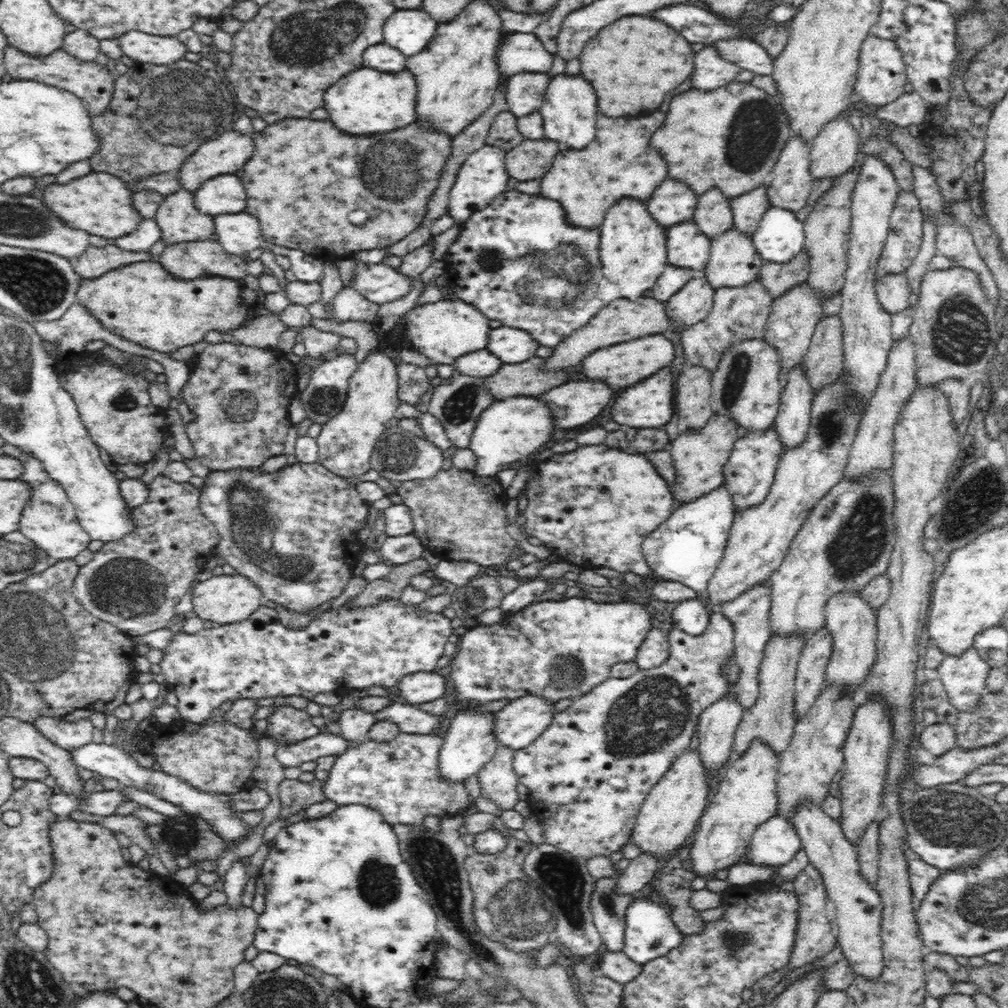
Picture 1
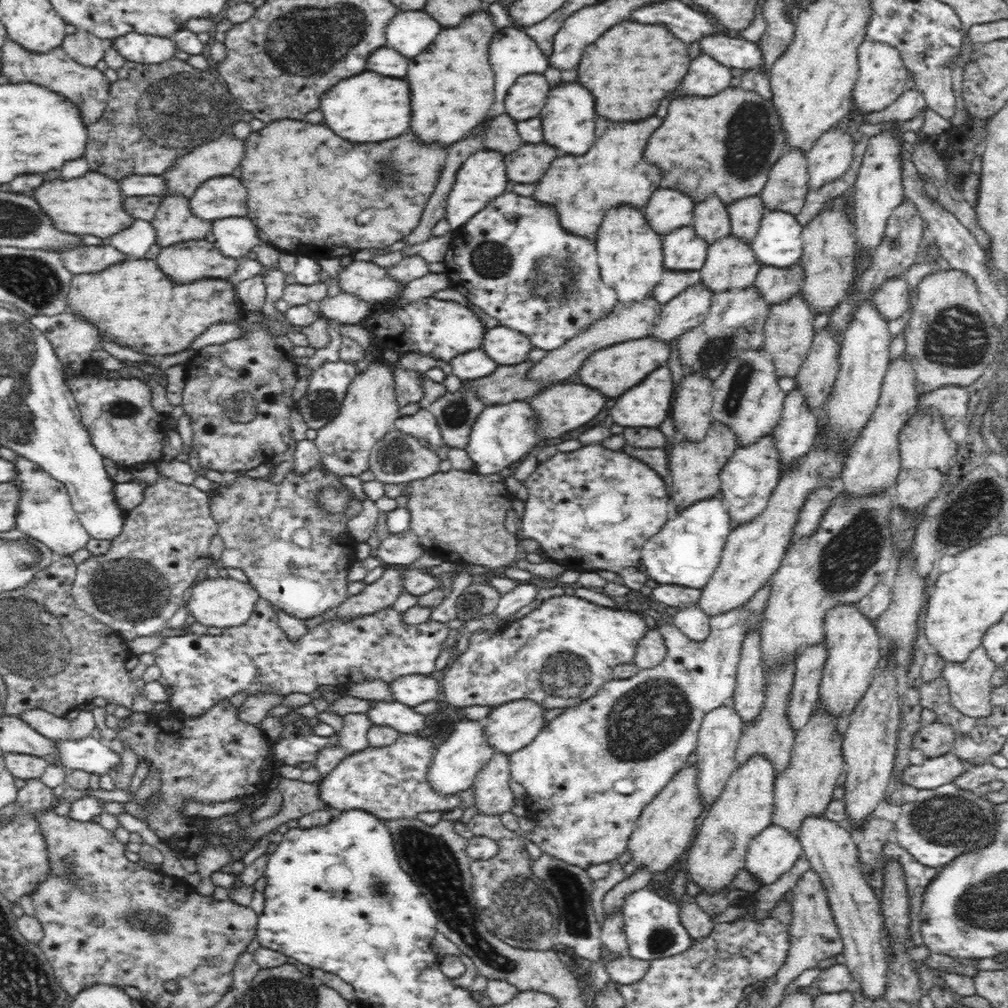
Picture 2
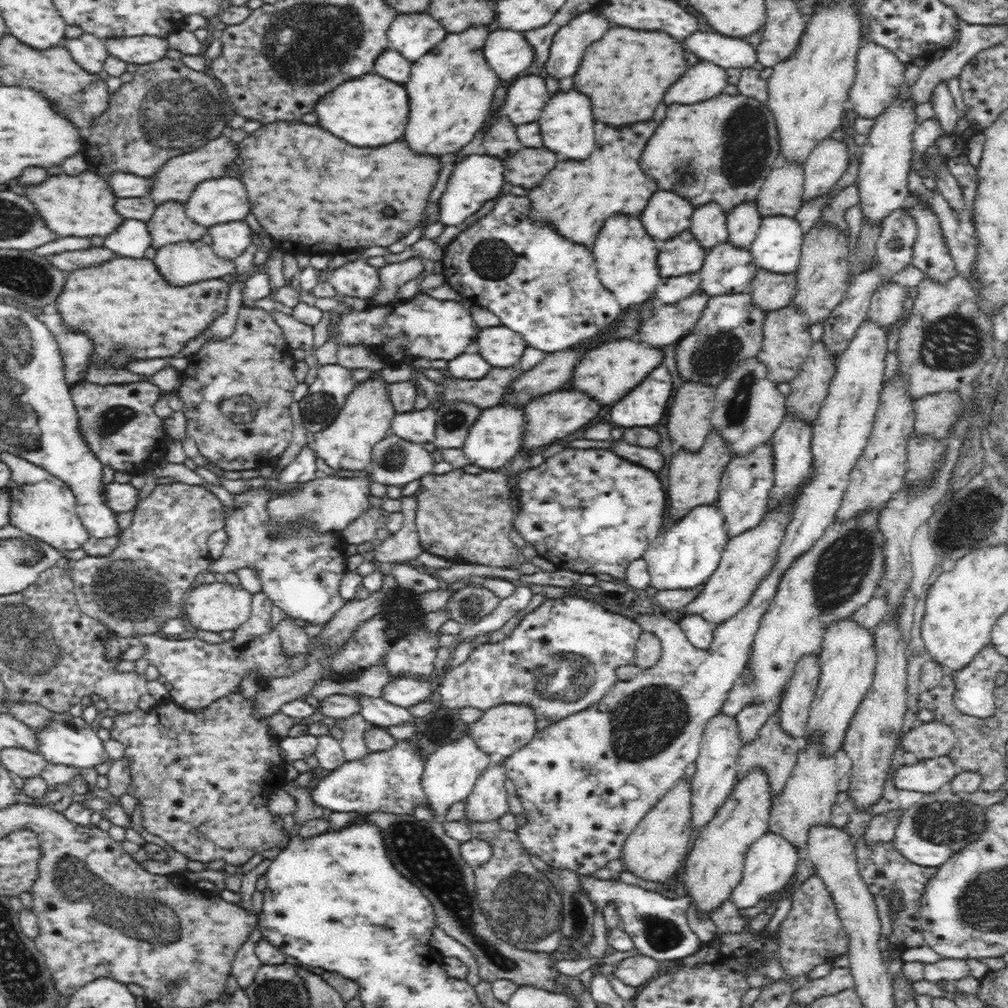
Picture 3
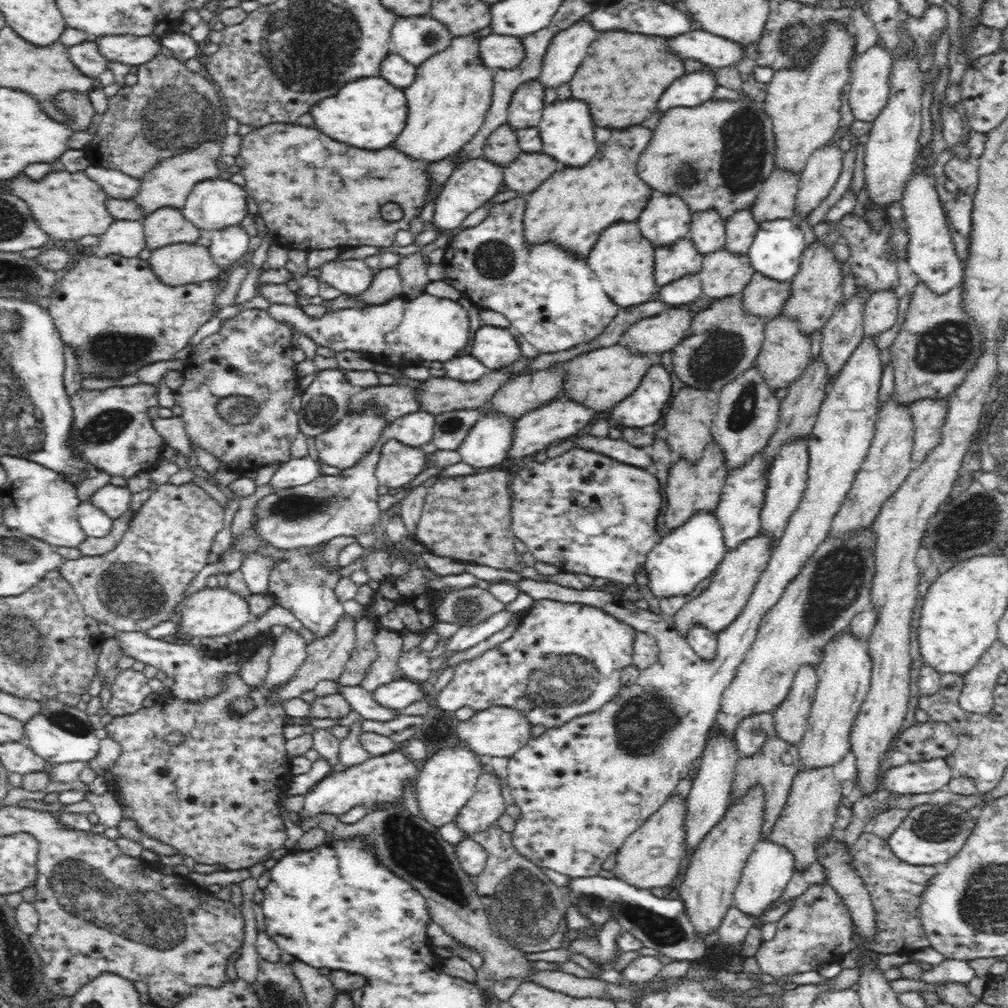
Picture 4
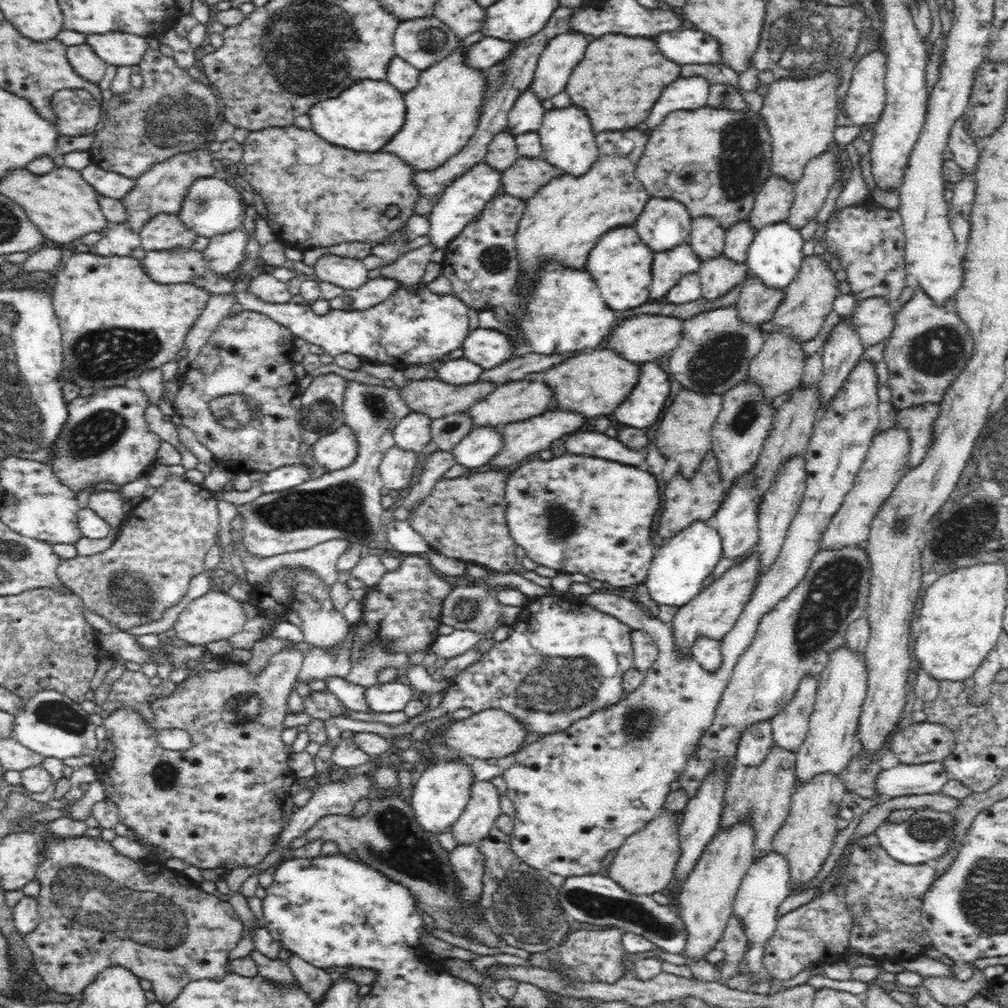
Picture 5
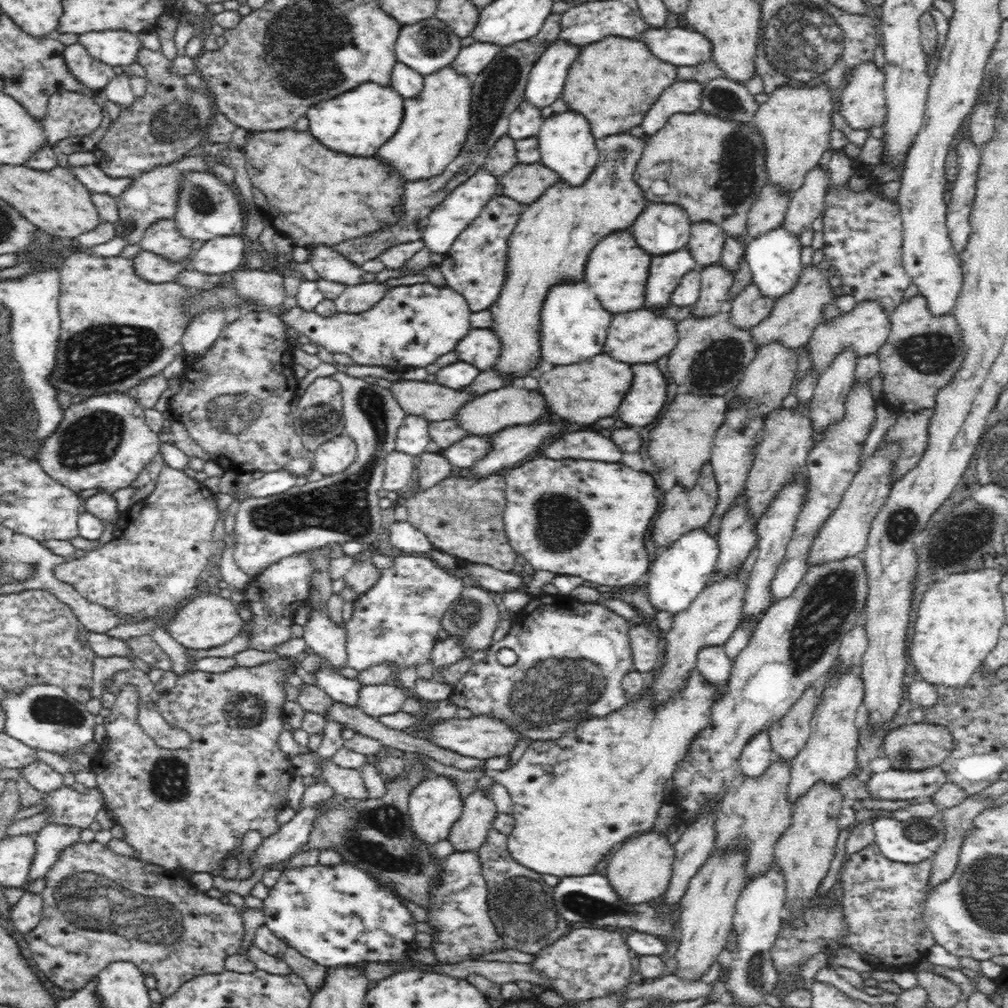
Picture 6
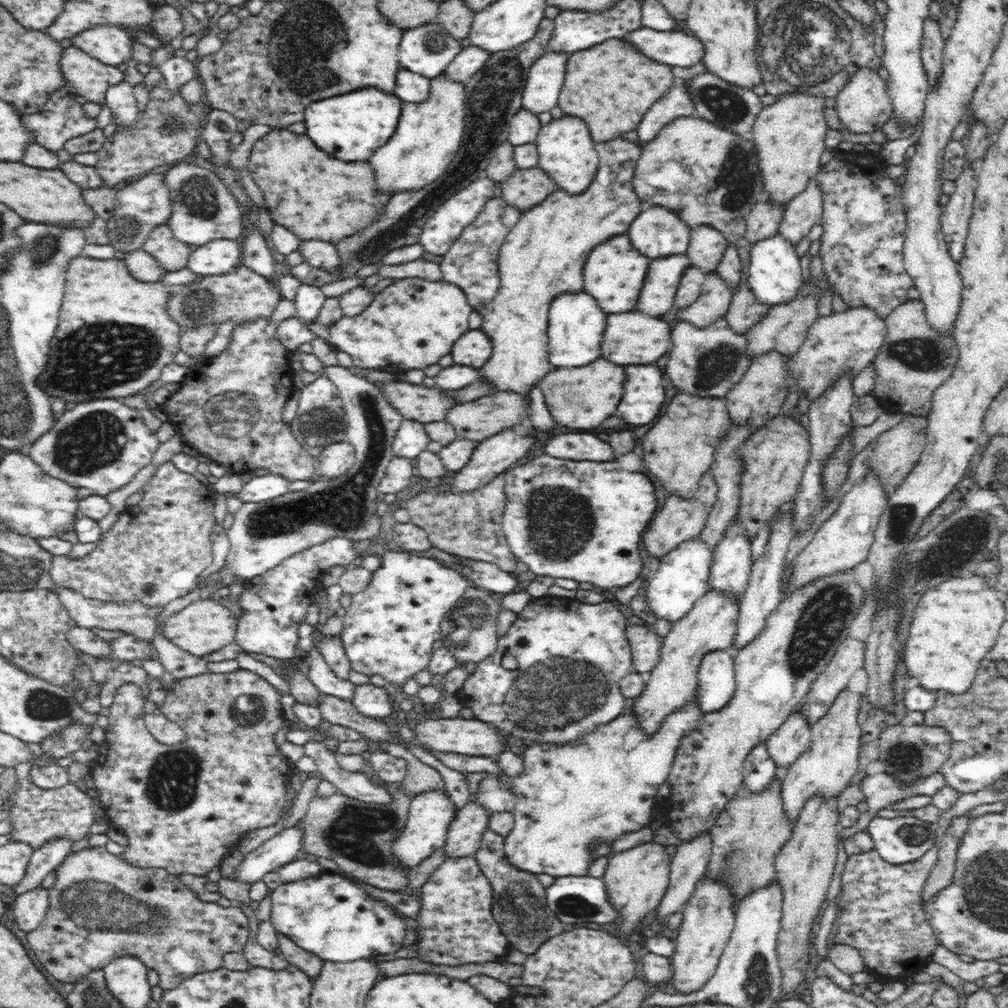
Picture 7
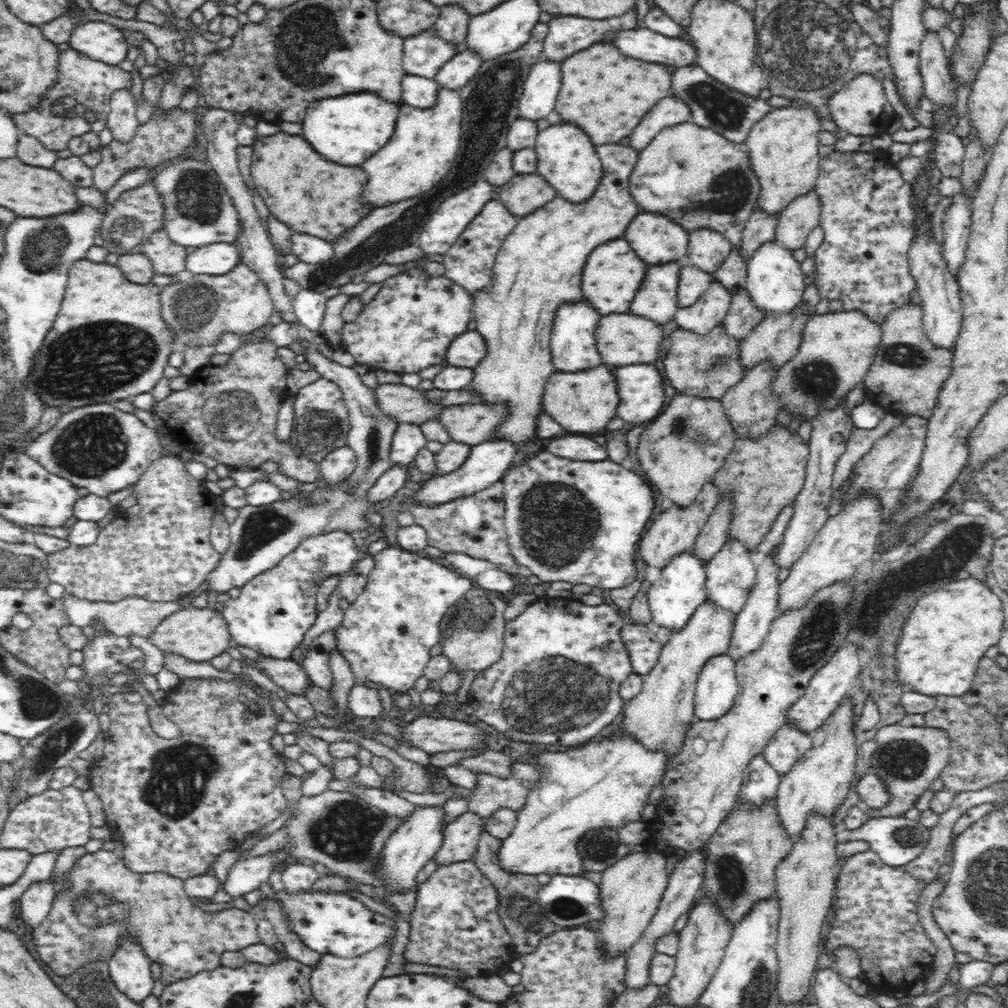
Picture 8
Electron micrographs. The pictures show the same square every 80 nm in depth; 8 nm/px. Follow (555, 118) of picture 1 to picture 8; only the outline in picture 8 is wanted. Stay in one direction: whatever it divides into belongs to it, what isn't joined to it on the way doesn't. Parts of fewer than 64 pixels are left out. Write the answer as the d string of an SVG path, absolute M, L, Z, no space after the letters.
M549 126L538 132L536 137L535 151L537 154L537 173L545 178L545 182L556 190L560 197L569 202L587 201L600 186L603 174L601 157L594 150L592 142L576 130L576 126Z

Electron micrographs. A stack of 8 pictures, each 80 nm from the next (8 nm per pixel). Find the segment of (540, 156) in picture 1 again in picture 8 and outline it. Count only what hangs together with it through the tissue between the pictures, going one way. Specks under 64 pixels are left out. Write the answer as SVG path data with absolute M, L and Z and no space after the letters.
M537 172L515 174L498 190L499 199L516 217L526 217L557 195L556 190Z

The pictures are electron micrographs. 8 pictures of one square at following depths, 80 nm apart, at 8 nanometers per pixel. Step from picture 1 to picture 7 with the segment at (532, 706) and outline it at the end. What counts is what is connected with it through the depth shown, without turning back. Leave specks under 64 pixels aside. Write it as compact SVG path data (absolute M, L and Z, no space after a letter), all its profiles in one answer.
M459 716L450 719L443 717L439 720L428 719L419 722L414 731L416 740L425 745L425 748L436 750L438 753L450 752L466 756L497 758L509 748L503 730L498 730L496 726L490 726L488 722L476 718L464 719Z

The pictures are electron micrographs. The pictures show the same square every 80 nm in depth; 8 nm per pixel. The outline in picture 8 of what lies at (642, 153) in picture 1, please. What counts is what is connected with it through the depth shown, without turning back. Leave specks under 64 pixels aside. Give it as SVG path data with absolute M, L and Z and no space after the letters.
M622 144L596 146L601 157L603 174L600 186L583 202L569 202L557 195L540 209L534 210L526 217L518 217L515 229L502 242L495 256L493 278L489 285L473 294L473 318L476 320L476 331L481 334L487 346L485 357L474 367L472 383L467 387L474 391L482 402L489 405L507 405L509 417L498 428L498 438L510 438L512 446L522 446L536 438L536 416L542 410L542 392L548 378L556 371L552 362L550 338L554 310L562 302L578 302L582 268L588 254L600 244L618 238L624 234L626 226L638 214L638 204L628 194L628 178L639 159L638 150L628 150Z

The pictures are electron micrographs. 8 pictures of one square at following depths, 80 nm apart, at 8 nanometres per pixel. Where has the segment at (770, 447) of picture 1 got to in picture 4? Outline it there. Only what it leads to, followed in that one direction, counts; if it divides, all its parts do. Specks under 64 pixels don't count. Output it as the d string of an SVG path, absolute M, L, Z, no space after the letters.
M763 452L753 455L748 463L739 469L729 470L724 478L723 488L720 492L720 502L714 510L716 519L720 521L724 534L725 546L732 549L739 546L740 542L756 537L761 532L761 510L765 501L765 490L768 477Z

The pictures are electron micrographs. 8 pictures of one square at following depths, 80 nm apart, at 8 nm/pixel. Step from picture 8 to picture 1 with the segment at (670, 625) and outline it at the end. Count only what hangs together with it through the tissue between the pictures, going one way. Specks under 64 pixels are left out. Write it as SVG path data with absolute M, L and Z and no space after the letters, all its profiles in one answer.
M723 483L694 502L684 502L678 506L668 521L648 534L641 544L642 554L651 572L662 580L676 580L694 588L696 598L706 608L708 618L716 609L710 602L707 584L725 552L736 513L732 493Z

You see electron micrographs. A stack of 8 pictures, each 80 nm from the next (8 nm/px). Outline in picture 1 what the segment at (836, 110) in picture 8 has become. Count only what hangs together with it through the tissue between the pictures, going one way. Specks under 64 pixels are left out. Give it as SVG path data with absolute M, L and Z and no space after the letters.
M870 34L860 48L858 76L855 82L855 92L864 104L874 104L874 107L887 105L888 102L902 96L907 83L907 70L903 55L896 42L877 38Z

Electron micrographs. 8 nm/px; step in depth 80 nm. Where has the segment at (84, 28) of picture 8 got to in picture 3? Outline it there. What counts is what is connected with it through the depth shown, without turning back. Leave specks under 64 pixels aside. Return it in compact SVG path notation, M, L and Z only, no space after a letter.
M118 37L110 38L106 43L105 49L108 55L119 58L124 62L143 65L156 62L166 57L171 50L166 37Z

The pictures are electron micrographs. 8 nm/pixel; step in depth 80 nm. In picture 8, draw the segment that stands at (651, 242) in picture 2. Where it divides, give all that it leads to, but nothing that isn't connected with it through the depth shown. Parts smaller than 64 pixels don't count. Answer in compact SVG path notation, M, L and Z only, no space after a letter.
M624 238L606 242L604 246L598 246L584 266L584 278L582 278L582 292L584 298L596 308L600 314L612 314L612 312L628 312L628 306L632 304L642 280L644 280L644 262L632 254L632 248Z

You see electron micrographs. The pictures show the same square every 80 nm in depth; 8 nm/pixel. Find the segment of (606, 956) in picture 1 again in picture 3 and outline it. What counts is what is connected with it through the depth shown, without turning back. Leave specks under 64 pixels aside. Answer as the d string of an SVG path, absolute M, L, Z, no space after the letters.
M635 955L618 962L612 975L628 986L641 986L658 970L658 962L652 957Z

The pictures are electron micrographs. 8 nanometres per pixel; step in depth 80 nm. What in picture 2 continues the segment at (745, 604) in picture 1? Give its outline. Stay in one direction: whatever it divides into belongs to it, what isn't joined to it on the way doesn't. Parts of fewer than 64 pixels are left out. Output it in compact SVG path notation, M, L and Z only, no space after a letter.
M763 610L760 612L758 622L746 630L744 634L743 646L740 648L739 668L737 669L736 688L729 703L736 709L737 714L741 717L743 722L754 722L754 718L760 714L765 702L764 694L760 694L760 666L756 666L756 634L760 634L760 622Z

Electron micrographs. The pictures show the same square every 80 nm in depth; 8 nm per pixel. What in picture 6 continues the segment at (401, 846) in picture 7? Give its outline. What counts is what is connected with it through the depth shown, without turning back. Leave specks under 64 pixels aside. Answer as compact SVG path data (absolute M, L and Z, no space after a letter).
M434 772L426 776L422 782L418 782L412 788L408 810L409 820L417 837L428 844L448 838L452 825L457 821L457 818L460 818L463 800L464 798L461 798L461 792L451 776Z

